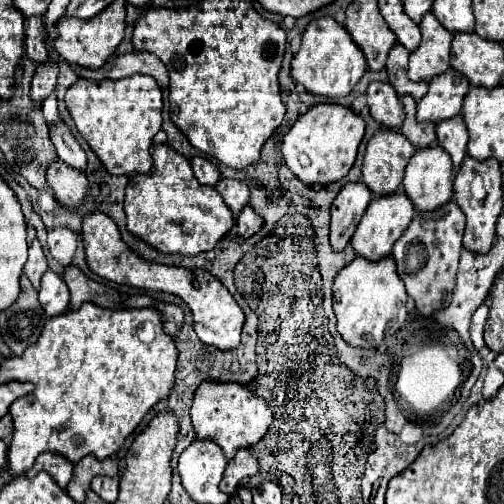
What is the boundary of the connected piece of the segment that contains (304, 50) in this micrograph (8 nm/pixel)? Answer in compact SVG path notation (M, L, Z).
M331 17L315 19L309 23L309 27L303 33L301 51L291 61L293 81L303 85L305 91L325 97L349 95L365 71L367 71L367 63L363 59L363 53L359 51L359 47L355 47L347 31Z

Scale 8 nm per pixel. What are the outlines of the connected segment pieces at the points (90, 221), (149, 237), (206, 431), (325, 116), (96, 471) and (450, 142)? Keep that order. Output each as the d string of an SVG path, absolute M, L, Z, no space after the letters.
M93 211L93 213L83 215L81 239L83 239L83 245L85 245L87 265L93 273L97 273L99 277L103 277L107 281L113 281L113 283L123 283L123 285L133 285L133 287L141 287L141 289L173 293L189 305L189 309L193 313L193 329L203 343L219 347L223 351L239 345L245 315L243 315L241 307L237 305L237 301L233 299L233 295L209 271L169 267L169 265L159 265L159 263L145 261L143 257L133 253L121 241L117 225L103 211Z
M151 145L151 157L155 161L151 173L131 177L125 189L123 211L127 217L127 231L169 255L197 255L209 251L233 227L233 213L215 187L201 185L195 179L185 155L167 145Z
M203 381L191 405L191 421L199 439L215 441L227 459L231 459L237 449L251 447L261 441L267 433L273 415L265 399L257 397L249 387L239 383L219 383L219 381Z
M319 103L293 123L293 127L283 139L281 153L287 167L305 185L315 185L315 183L331 185L343 179L353 167L363 133L365 133L365 121L349 107Z
M87 455L79 463L75 463L73 479L67 485L67 495L73 501L83 503L85 491L89 491L89 483L91 483L93 477L97 477L97 475L109 475L109 477L113 477L117 473L119 473L119 469L117 469L117 461L115 459L103 459L103 461L99 461L93 455Z
M457 115L453 119L437 123L437 145L443 147L451 159L453 167L459 169L461 161L467 155L467 129L463 127L463 119Z

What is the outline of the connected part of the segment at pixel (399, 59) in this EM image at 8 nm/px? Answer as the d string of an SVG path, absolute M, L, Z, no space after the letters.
M395 45L387 59L389 83L395 87L399 97L411 95L413 99L419 101L427 93L427 83L411 83L407 79L407 61L409 61L409 51L403 49L403 45Z

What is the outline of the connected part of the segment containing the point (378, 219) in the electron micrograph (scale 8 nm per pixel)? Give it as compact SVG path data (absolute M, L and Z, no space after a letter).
M403 193L375 197L369 203L365 215L359 221L359 227L353 233L351 245L353 245L355 253L365 257L367 261L381 261L381 259L389 257L395 241L403 235L403 231L407 229L407 225L411 223L413 217L415 217L415 207L413 207L413 203L409 203L409 199Z

